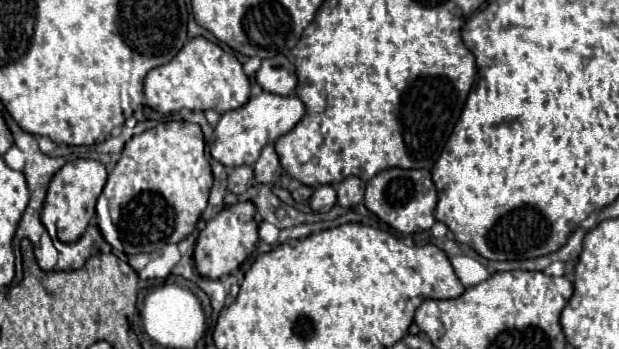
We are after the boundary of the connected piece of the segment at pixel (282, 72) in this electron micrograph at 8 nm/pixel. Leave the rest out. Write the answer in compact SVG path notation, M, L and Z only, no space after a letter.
M285 55L263 59L255 79L265 91L275 95L291 95L297 85L295 65Z

